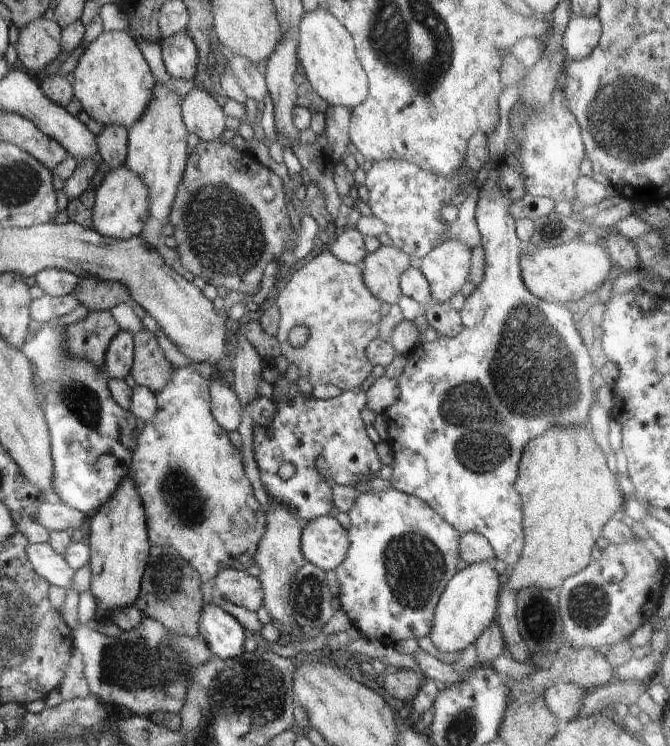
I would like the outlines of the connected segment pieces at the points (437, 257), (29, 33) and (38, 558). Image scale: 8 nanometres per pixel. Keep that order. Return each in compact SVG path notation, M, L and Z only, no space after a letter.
M445 240L419 260L417 267L430 282L433 301L446 303L466 284L472 249L460 240Z
M44 17L34 19L20 29L15 44L20 64L37 73L54 62L61 52L61 29L58 23Z
M28 543L26 556L33 569L50 585L56 585L66 590L74 586L75 570L72 570L62 554L52 550L48 543Z

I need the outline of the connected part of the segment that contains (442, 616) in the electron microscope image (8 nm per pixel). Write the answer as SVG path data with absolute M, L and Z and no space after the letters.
M494 561L467 565L456 572L434 608L434 622L429 634L431 644L442 653L460 652L475 644L478 636L497 618L498 595L503 581L504 578L494 570Z

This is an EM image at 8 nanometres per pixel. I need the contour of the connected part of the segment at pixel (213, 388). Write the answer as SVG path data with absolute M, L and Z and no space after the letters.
M211 380L209 385L211 396L211 412L226 432L237 430L240 424L241 404L233 387Z

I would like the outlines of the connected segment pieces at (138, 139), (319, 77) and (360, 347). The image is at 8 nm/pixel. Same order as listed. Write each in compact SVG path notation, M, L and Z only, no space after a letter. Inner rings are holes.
M157 82L151 95L150 104L146 106L147 109L144 114L138 118L138 122L134 122L128 129L130 144L128 145L128 156L126 156L125 164L128 170L132 170L138 174L138 178L142 178L142 182L148 188L150 218L146 220L141 238L144 238L144 242L154 249L154 246L160 241L162 224L170 214L190 149L187 144L189 132L186 130L181 114L183 98L174 90L170 90L170 86L160 82Z
M318 7L305 12L301 18L298 37L298 59L301 70L314 92L328 105L352 110L366 100L369 86L365 70L356 56L352 35L344 25L326 10Z
M324 248L300 263L281 285L277 285L269 303L275 304L280 310L279 327L275 337L280 344L281 354L289 364L298 368L300 376L306 378L313 387L334 384L342 391L354 390L371 374L374 365L365 352L370 341L377 337L380 330L381 302L366 288L362 266L342 262ZM299 325L306 326L310 335L302 346L293 347L288 342L288 334L294 326Z

